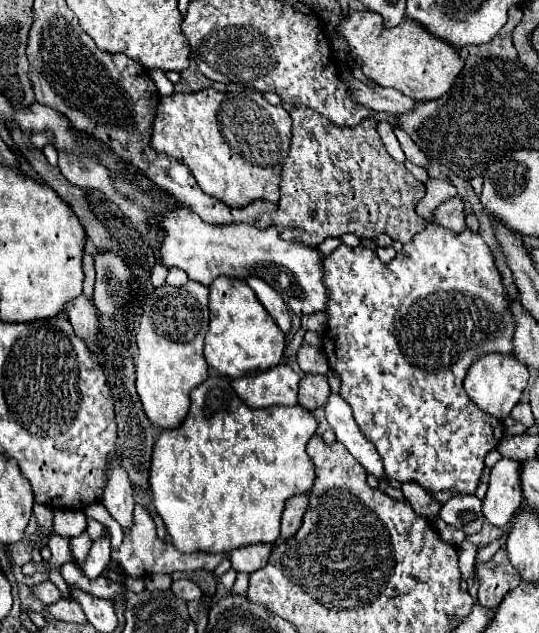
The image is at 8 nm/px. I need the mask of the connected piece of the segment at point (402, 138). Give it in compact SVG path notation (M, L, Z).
M395 127L395 135L397 135L397 139L399 139L401 147L403 147L403 153L405 153L407 161L411 161L411 163L415 163L417 167L421 167L421 169L427 171L429 159L427 159L427 157L421 153L421 149L409 139L409 135L405 135L405 131L399 131L399 127Z

